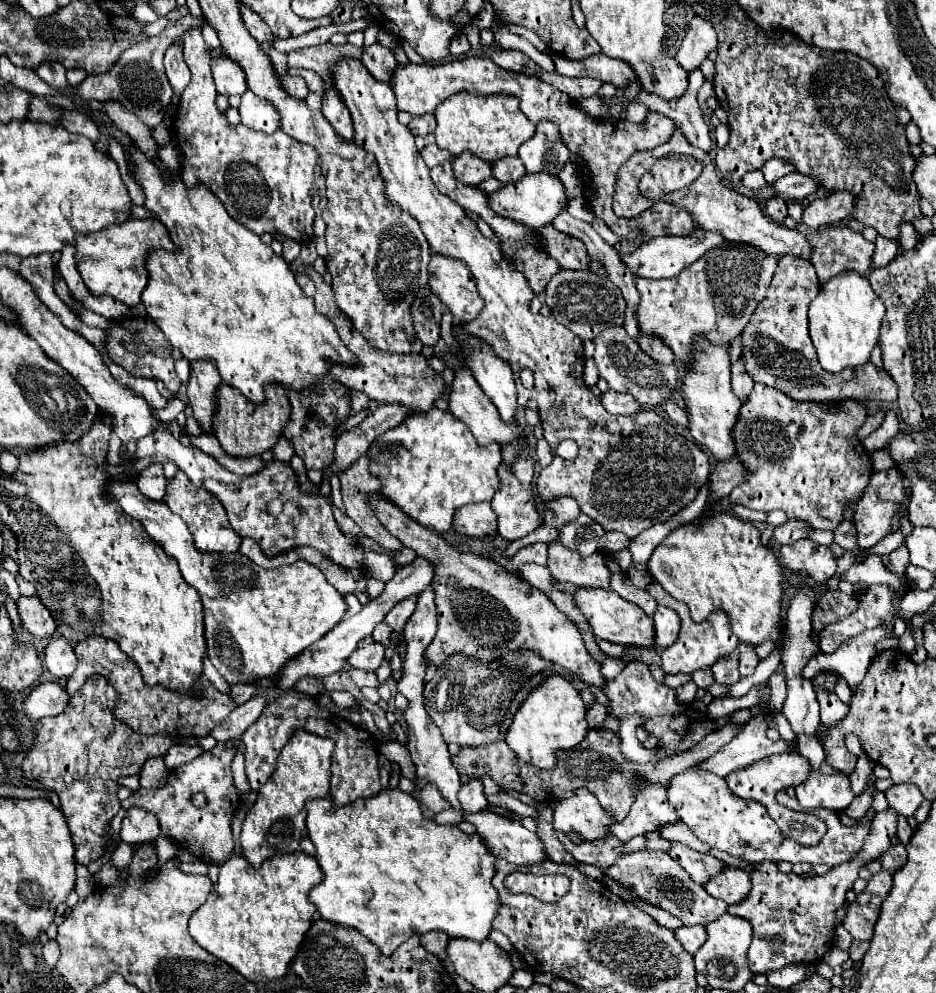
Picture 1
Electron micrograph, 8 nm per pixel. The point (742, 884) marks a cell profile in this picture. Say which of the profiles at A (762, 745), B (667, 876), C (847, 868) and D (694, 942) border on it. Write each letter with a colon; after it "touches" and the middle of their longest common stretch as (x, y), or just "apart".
A: apart
B: touches (715, 896)
C: touches (748, 893)
D: apart

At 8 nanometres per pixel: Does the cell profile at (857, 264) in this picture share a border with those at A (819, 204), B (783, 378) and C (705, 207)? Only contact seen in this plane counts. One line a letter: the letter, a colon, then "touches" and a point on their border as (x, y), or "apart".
A: touches (826, 226)
B: touches (816, 272)
C: touches (812, 246)

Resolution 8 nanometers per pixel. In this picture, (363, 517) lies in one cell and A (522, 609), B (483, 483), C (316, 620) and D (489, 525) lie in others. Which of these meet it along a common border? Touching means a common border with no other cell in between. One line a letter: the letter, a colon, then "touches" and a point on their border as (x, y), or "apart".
A: touches (379, 520)
B: touches (372, 474)
C: apart
D: apart

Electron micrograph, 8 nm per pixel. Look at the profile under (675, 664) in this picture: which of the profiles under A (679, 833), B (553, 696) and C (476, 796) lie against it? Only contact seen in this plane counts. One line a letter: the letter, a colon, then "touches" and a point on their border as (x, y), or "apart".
A: apart
B: apart
C: apart

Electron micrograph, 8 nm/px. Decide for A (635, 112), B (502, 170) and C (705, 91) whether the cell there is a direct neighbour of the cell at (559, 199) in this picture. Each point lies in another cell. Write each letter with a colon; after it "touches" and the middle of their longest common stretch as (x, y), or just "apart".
A: apart
B: touches (515, 180)
C: apart

